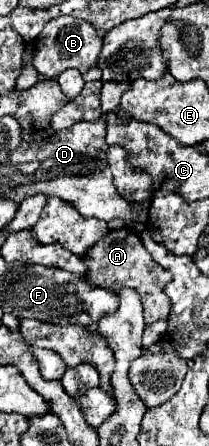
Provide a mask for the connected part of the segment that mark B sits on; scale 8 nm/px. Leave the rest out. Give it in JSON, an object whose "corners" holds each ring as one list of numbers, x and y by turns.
{"corners":[[56,17,52,21,52,27,48,27,44,31,44,37,46,39,38,39,36,41,36,47,34,47,34,57,32,57,32,65,34,69,52,79,52,77,58,77,62,71,74,67,82,73,82,77,86,81,98,81,102,71,98,67,98,55,100,55,100,49,102,49,102,33,96,31,88,21,84,19,76,19,76,17]]}

